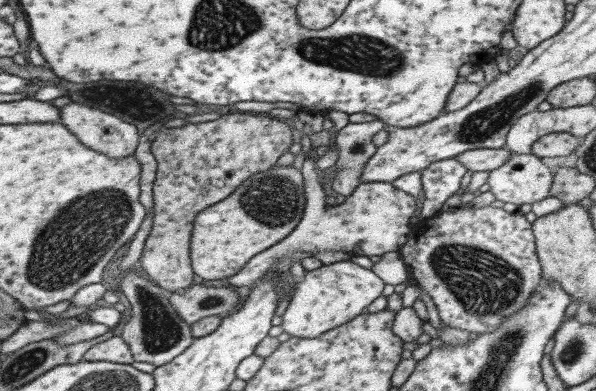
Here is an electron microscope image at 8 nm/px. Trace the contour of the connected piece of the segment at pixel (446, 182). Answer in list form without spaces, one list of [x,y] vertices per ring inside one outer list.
[[[453,157],[440,159],[421,169],[421,188],[424,200],[420,205],[419,219],[439,213],[442,203],[460,189],[460,179],[466,169]]]

